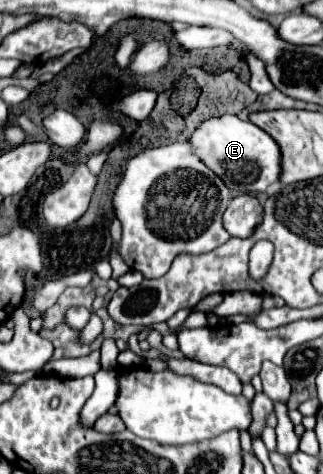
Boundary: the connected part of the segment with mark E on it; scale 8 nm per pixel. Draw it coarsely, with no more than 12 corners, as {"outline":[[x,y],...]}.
{"outline":[[225,114],[191,136],[199,158],[237,192],[281,178],[281,148]]}

